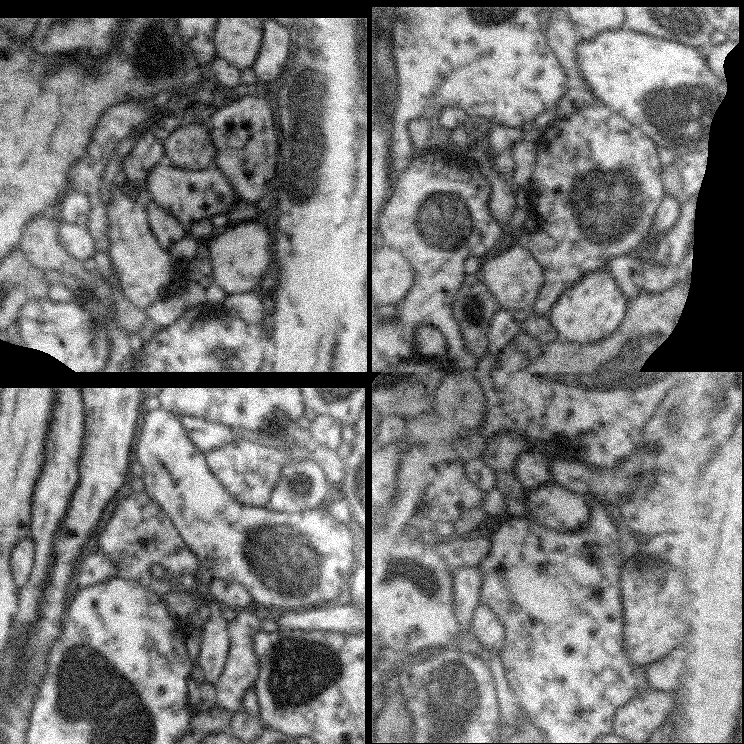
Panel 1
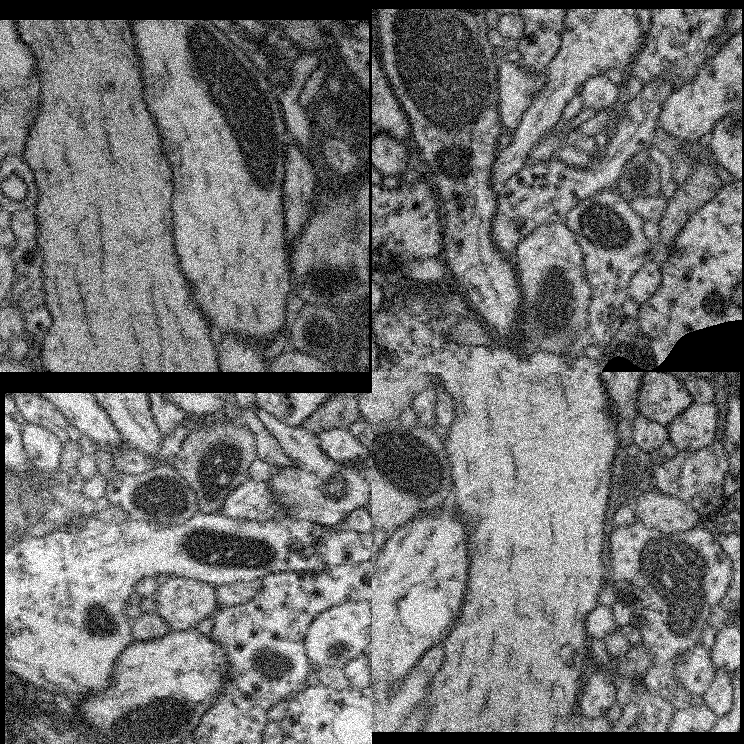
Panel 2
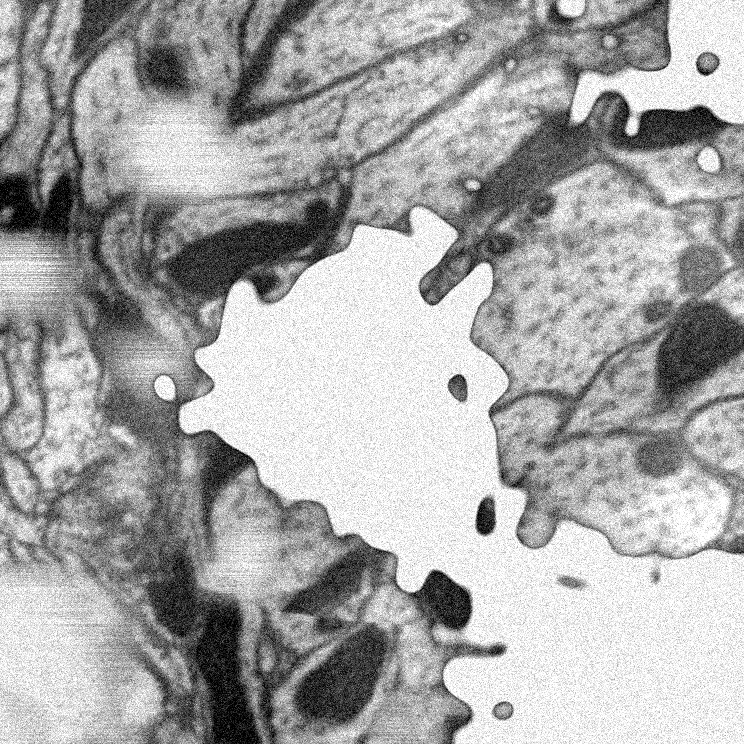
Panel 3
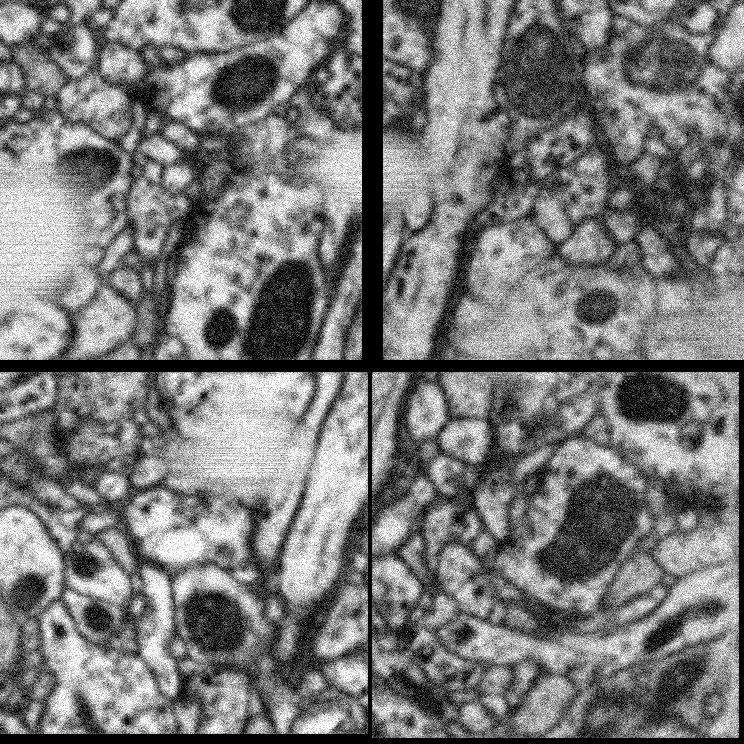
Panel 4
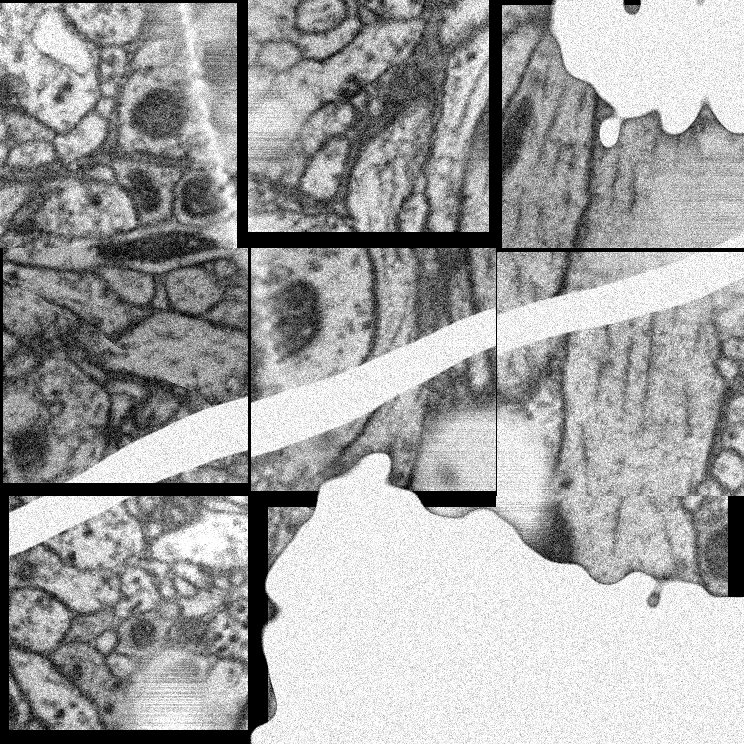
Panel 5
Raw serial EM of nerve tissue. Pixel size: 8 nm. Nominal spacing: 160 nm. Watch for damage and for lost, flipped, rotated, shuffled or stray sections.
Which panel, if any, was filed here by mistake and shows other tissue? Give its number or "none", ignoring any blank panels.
3

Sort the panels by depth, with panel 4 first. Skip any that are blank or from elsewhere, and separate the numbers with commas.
4, 1, 5, 2

